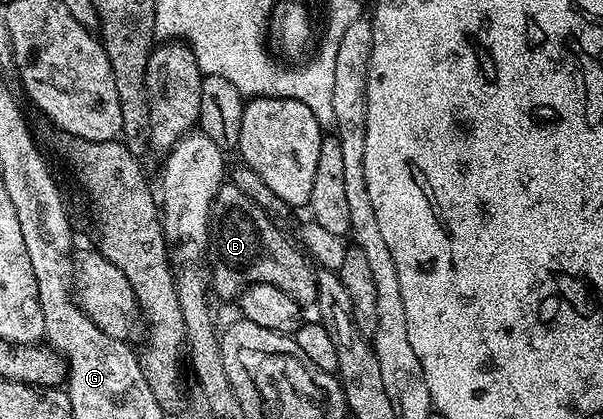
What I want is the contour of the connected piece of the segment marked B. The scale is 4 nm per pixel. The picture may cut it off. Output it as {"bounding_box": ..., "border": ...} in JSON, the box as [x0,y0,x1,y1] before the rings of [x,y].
{"bounding_box":[206,181,316,304],"border":[[[230,181],[220,186],[212,199],[206,248],[208,267],[212,270],[210,287],[215,298],[217,295],[220,301],[232,301],[249,284],[269,283],[289,294],[298,304],[315,304],[316,271],[313,264],[305,257],[301,248],[295,242],[292,244],[268,219],[271,219],[269,212],[246,197],[242,189],[238,189]]]}

